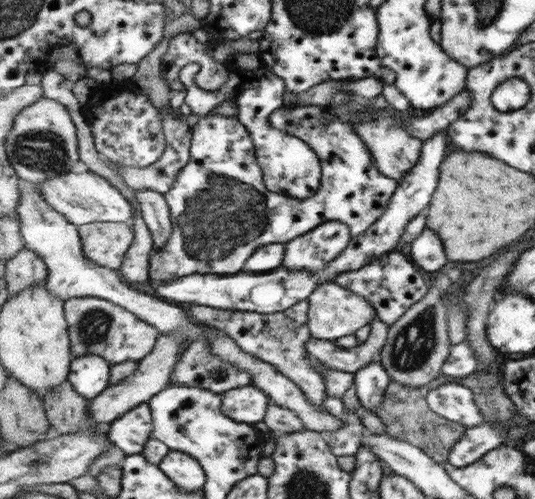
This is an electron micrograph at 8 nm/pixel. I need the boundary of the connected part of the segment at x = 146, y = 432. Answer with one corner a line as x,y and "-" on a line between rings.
142,403
110,424
109,440
128,455
141,453
153,437
153,430
151,407

